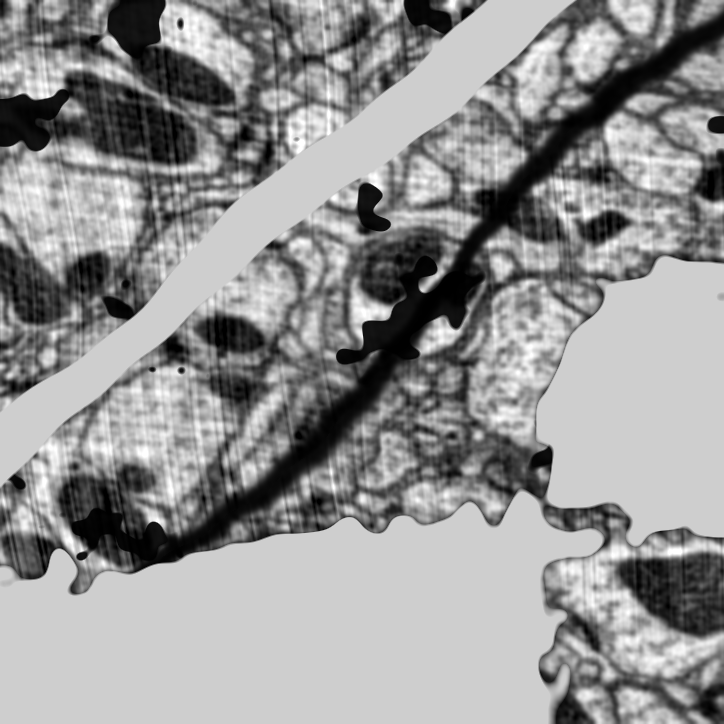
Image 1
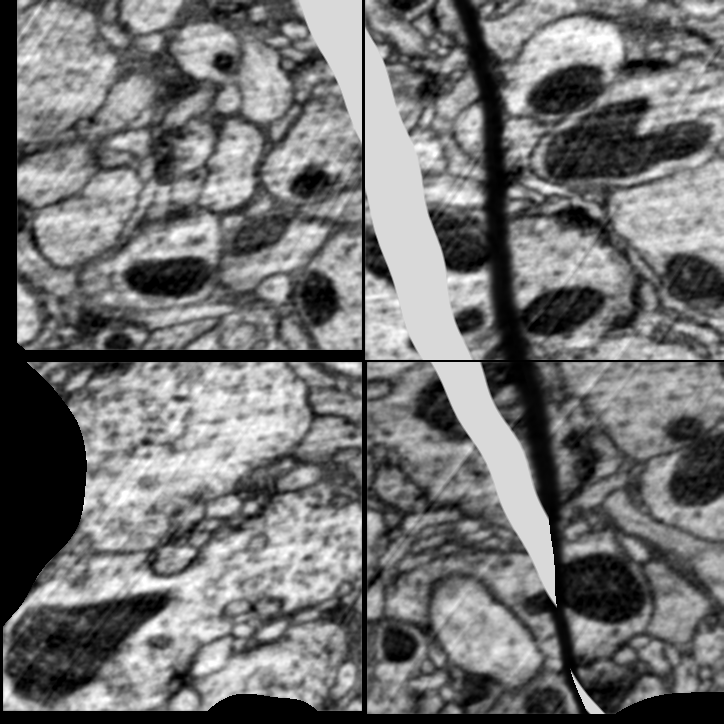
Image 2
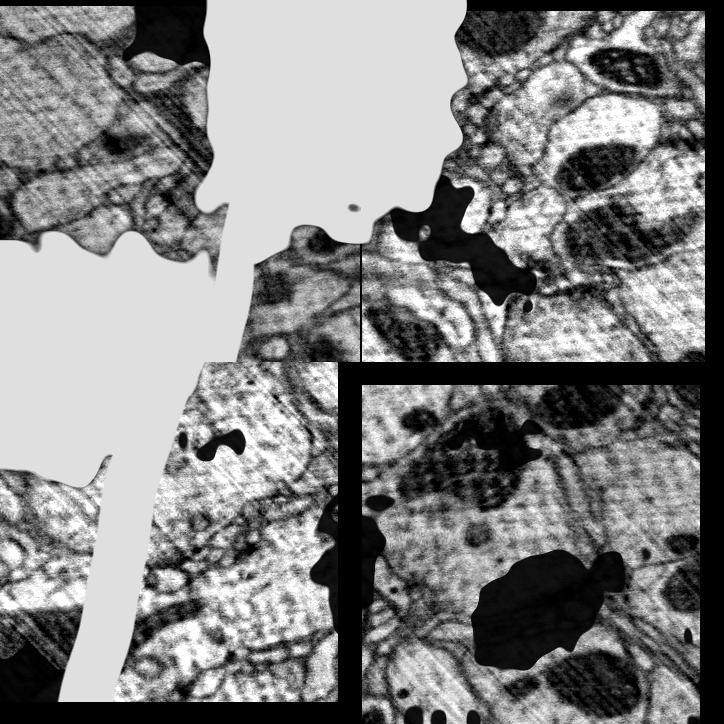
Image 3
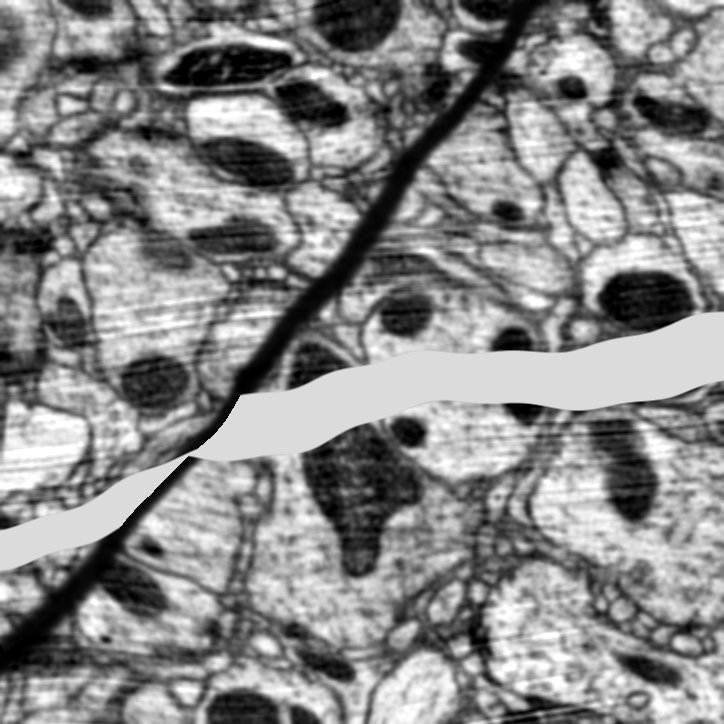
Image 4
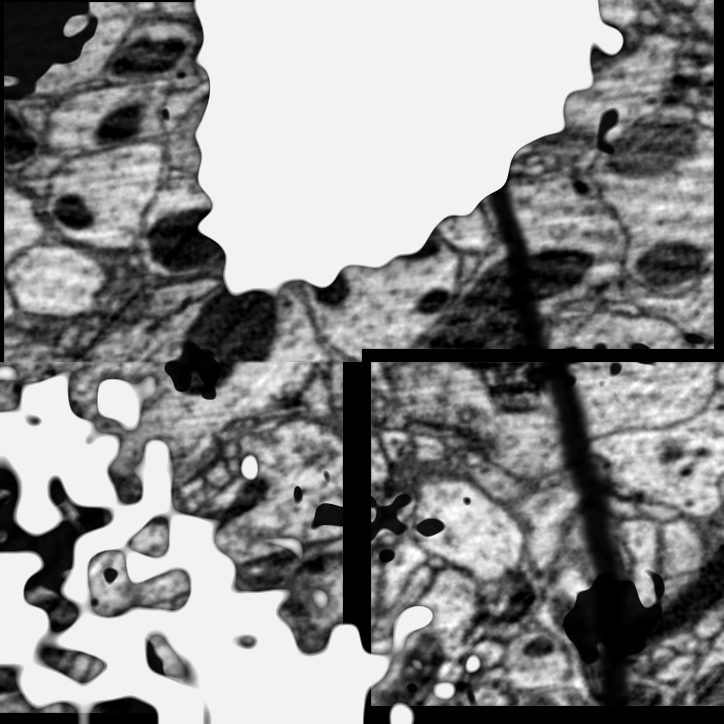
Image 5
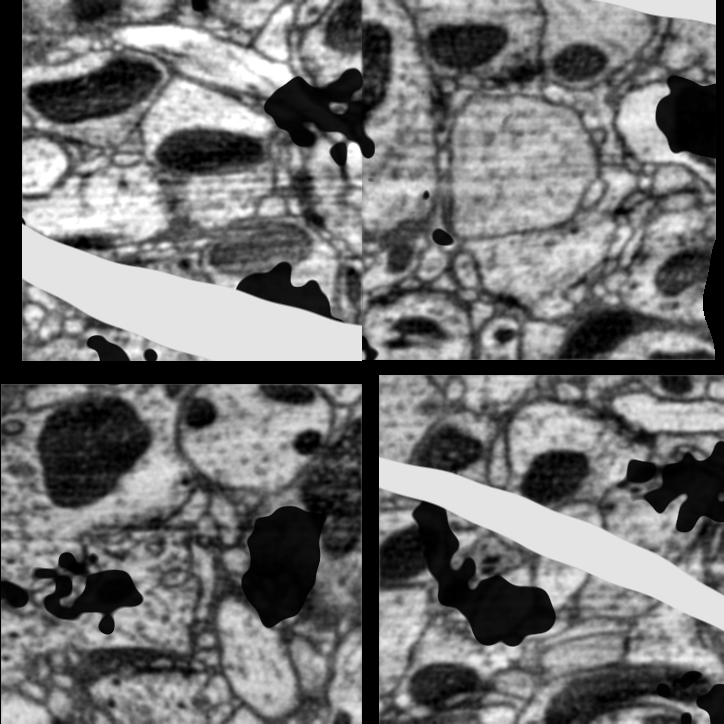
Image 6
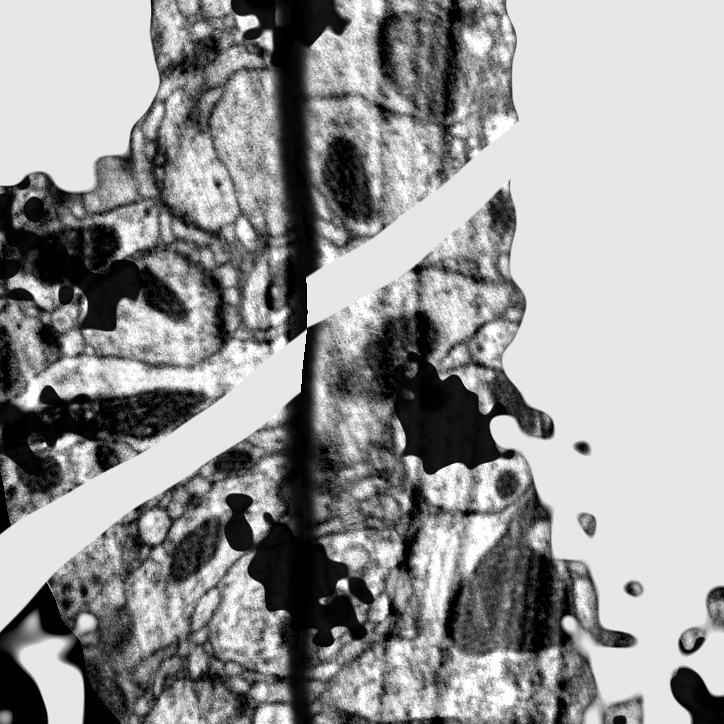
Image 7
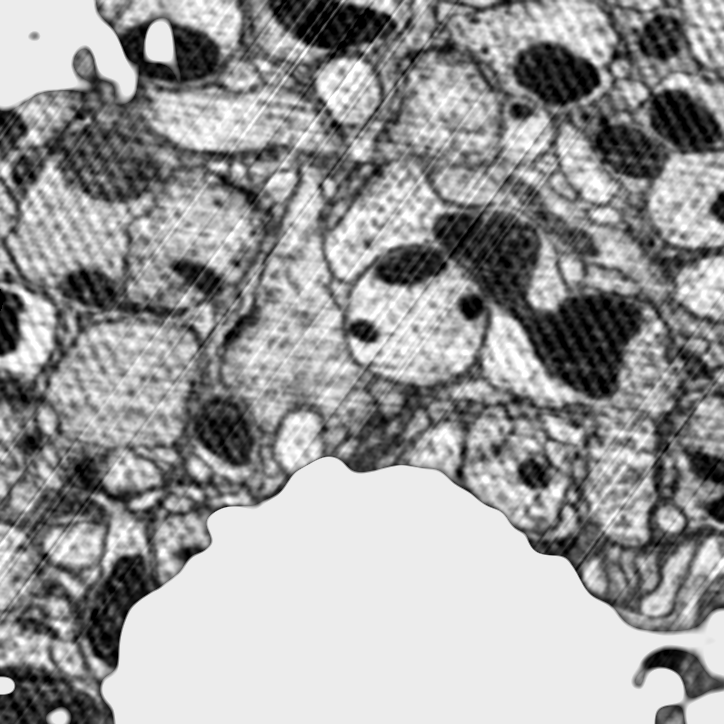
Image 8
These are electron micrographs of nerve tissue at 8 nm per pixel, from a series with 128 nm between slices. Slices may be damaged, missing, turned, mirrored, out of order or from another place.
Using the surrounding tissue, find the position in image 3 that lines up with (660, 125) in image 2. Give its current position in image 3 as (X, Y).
(672, 208)

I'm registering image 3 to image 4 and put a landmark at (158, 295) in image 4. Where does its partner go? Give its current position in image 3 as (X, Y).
(696, 302)

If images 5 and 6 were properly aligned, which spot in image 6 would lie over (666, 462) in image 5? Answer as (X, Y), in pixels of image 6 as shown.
(527, 266)

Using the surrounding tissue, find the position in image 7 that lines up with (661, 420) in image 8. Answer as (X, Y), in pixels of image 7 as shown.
(458, 703)

